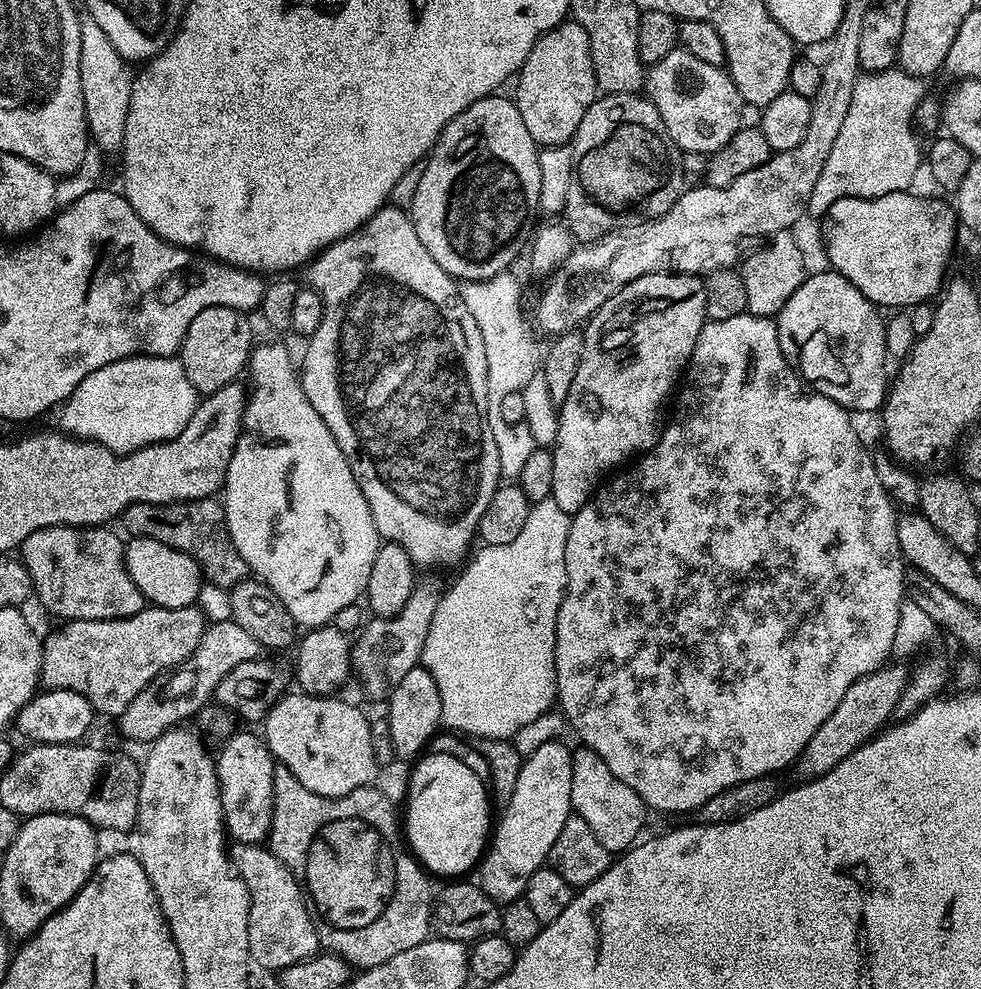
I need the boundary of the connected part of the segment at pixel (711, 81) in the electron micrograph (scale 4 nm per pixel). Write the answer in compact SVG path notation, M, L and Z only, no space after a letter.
M675 47L658 63L651 65L646 74L646 92L649 99L663 118L669 139L680 149L709 155L725 146L743 125L742 110L744 103L737 87L725 69L714 67L708 62L690 54L682 47Z

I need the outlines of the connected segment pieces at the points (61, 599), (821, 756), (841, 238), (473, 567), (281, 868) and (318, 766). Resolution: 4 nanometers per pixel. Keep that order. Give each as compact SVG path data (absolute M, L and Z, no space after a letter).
M69 524L39 528L20 545L18 552L32 578L35 599L40 599L46 611L61 616L61 621L117 620L146 607L124 564L125 541L108 528L75 528Z
M886 664L883 668L877 669L875 672L860 676L858 682L850 686L843 695L842 701L834 708L834 712L827 716L825 722L822 722L818 730L809 738L806 747L800 753L799 759L796 761L796 767L800 777L805 779L816 779L824 773L828 773L830 769L851 754L861 744L870 740L888 721L886 721L892 712L899 707L901 695L908 687L910 672L896 664Z
M907 190L872 199L844 197L834 202L822 217L829 265L847 278L870 303L881 309L907 310L913 304L931 301L941 291L946 280L944 271L952 260L952 247L956 244L956 228L958 229L955 207L951 203L923 200L922 197L911 194Z
M544 498L537 504L535 501L528 509L526 526L522 526L522 534L518 534L518 538L514 538L514 542L509 544L481 547L481 552L476 557L473 555L463 565L463 568L465 567L464 573L441 595L438 610L434 612L434 622L430 622L430 634L426 634L426 642L420 651L420 664L433 676L434 682L437 683L438 693L441 695L441 718L445 725L449 724L452 727L449 729L460 734L469 732L472 738L507 740L515 736L518 730L522 730L522 726L526 726L526 722L534 722L534 718L538 718L543 712L549 711L557 703L554 646L556 645L558 610L562 606L562 598L568 585L566 538L568 537L569 523L569 513L558 510L558 502L554 502L551 498Z
M233 843L230 848L230 859L236 875L244 879L244 885L248 887L250 898L250 922L248 923L248 947L249 957L256 960L264 968L279 970L286 966L294 966L294 962L308 960L321 951L320 939L316 933L316 927L312 921L312 913L308 907L308 901L300 883L294 878L294 874L267 847L259 844Z
M285 694L268 709L266 715L263 717L262 723L264 723L264 732L262 731L262 739L268 748L271 750L273 757L279 763L286 765L294 778L298 778L298 782L302 782L302 786L306 786L306 790L310 790L314 794L319 796L345 796L350 794L354 790L359 788L369 787L373 783L372 780L376 776L376 771L378 771L378 765L376 759L374 758L374 746L372 745L372 726L369 717L364 717L358 709L352 704L347 704L344 700L336 700L340 698L333 698L332 696L310 696L307 694L295 694L296 696L291 696L291 694Z

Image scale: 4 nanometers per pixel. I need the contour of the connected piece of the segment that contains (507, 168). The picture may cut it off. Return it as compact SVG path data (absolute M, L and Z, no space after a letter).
M500 95L475 100L445 126L419 169L416 188L411 189L410 215L416 233L438 266L460 282L490 280L507 273L516 260L524 231L533 227L532 219L540 212L540 148L530 138L530 130L526 130L515 103Z

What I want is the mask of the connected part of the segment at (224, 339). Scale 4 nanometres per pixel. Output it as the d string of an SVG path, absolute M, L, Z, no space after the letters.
M210 306L190 322L186 338L180 344L178 359L184 364L190 382L197 393L207 394L222 390L222 386L235 384L241 379L240 371L249 367L254 343L252 324L245 313L226 306Z

